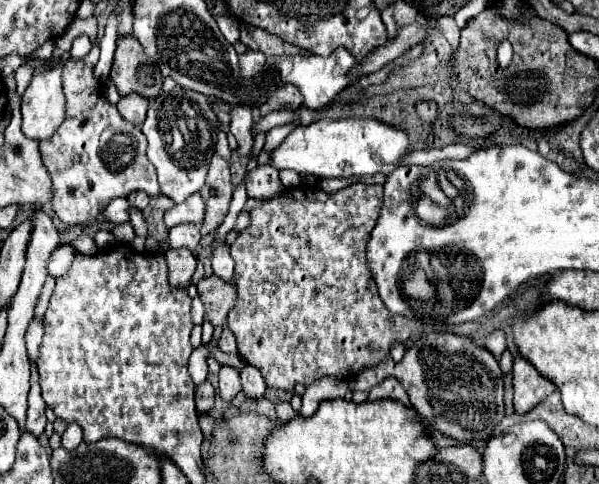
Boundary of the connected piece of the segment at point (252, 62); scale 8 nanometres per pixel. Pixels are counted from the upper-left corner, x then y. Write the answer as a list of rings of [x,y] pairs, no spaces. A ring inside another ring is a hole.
[[[247,50],[247,54],[239,56],[241,78],[243,78],[243,80],[253,80],[253,78],[261,72],[263,64],[265,64],[265,54],[259,54],[259,52]]]

